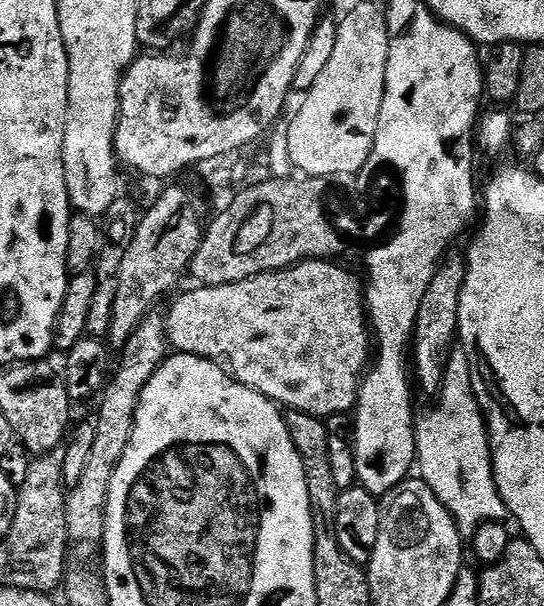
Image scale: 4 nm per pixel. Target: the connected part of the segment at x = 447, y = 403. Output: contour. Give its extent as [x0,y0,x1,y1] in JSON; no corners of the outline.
[416,360,510,539]

